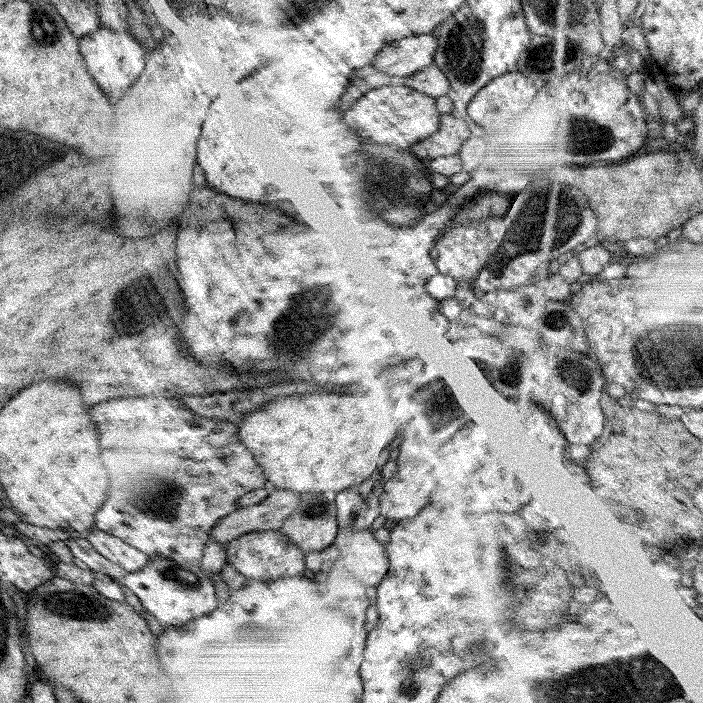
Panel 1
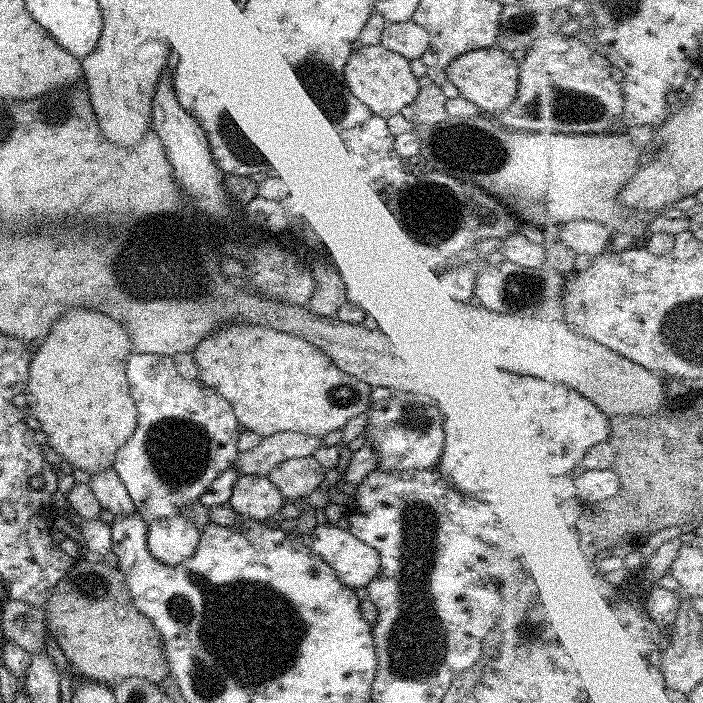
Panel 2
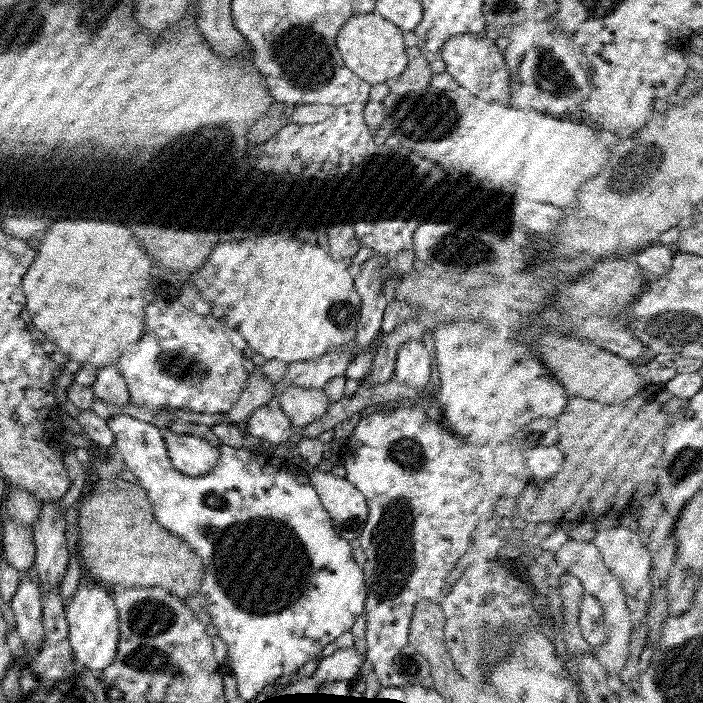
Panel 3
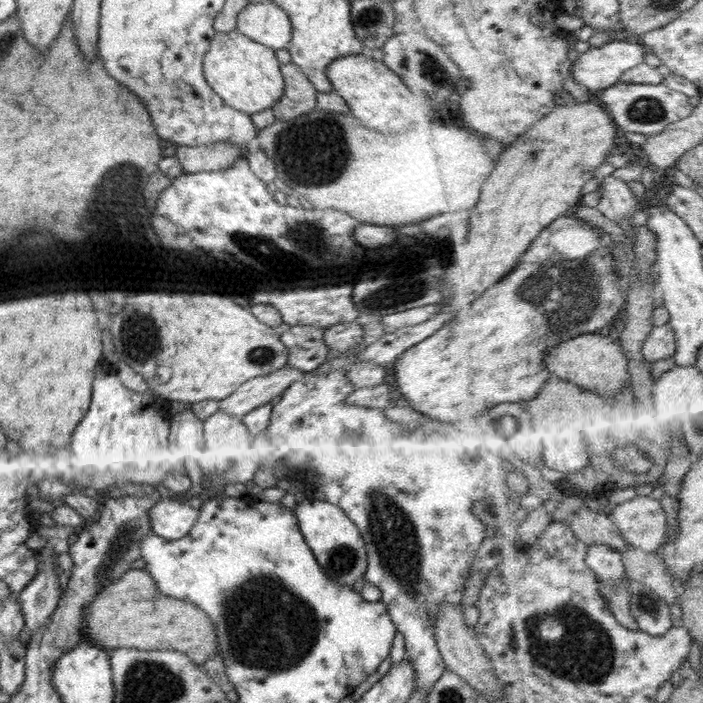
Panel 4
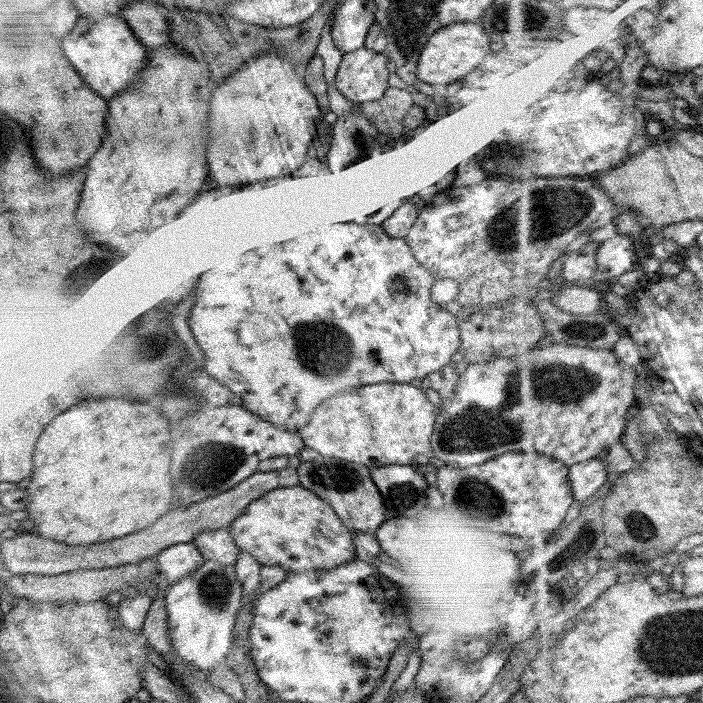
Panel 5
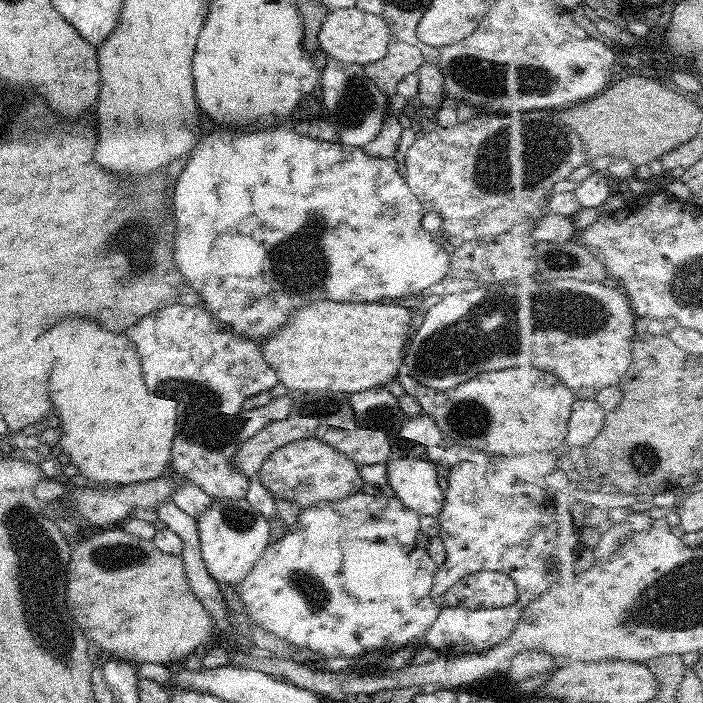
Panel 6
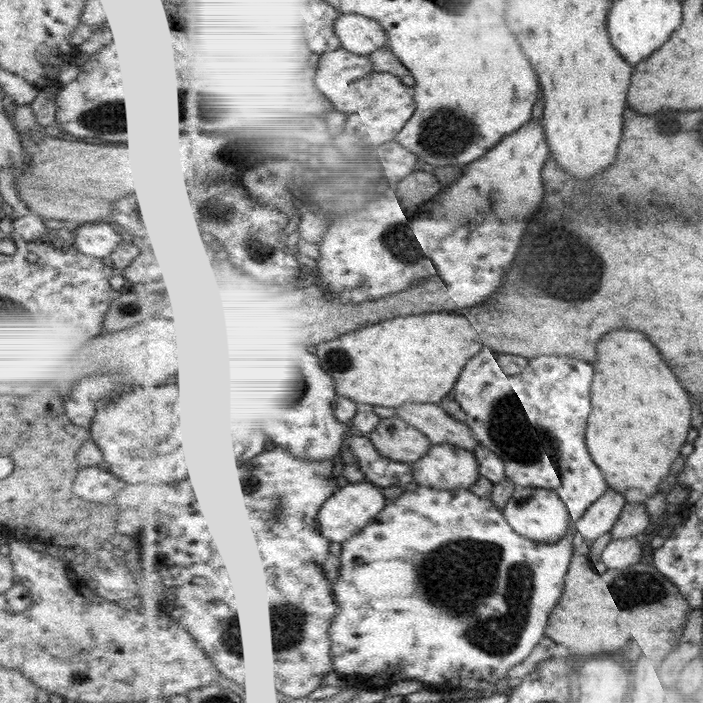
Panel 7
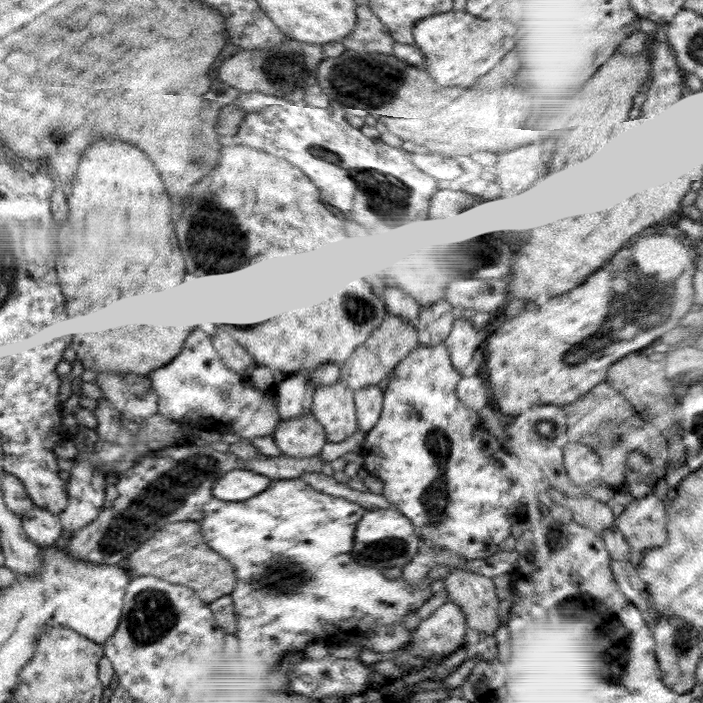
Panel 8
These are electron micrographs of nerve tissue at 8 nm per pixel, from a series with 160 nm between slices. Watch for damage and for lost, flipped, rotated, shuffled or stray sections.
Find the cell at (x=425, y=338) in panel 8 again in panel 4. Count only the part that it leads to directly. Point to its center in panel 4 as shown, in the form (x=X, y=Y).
(x=343, y=337)

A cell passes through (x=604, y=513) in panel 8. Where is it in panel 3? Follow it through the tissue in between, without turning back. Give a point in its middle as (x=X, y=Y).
(x=585, y=561)

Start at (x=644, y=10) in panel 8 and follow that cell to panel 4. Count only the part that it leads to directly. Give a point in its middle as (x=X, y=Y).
(x=598, y=69)

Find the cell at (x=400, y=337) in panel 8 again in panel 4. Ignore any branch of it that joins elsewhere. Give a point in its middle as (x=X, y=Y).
(x=254, y=393)

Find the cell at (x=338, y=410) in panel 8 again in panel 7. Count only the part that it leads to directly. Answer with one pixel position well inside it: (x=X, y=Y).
(x=396, y=440)

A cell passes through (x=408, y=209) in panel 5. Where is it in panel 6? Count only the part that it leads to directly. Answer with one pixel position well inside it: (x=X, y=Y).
(x=384, y=146)

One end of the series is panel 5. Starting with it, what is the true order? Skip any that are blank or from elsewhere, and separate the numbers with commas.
5, 6, 1, 7, 2, 3, 4, 8

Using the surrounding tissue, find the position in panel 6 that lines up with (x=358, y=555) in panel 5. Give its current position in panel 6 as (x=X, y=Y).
(x=374, y=497)

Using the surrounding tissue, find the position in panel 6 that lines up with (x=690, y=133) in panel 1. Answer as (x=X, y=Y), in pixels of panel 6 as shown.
(x=650, y=60)

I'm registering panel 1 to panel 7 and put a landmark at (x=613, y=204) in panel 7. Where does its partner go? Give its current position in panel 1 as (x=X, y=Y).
(x=112, y=230)

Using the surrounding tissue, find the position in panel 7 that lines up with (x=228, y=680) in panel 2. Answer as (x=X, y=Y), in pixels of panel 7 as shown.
(x=485, y=635)

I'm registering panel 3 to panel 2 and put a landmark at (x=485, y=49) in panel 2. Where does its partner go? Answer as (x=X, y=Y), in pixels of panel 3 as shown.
(x=476, y=29)

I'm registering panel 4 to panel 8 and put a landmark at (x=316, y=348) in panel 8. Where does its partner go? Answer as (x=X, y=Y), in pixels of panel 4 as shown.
(x=205, y=379)

